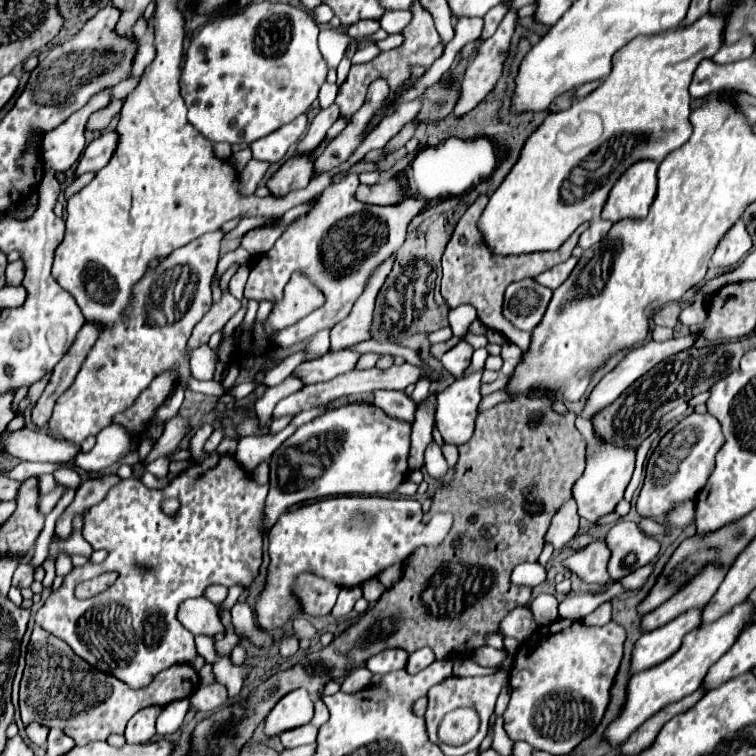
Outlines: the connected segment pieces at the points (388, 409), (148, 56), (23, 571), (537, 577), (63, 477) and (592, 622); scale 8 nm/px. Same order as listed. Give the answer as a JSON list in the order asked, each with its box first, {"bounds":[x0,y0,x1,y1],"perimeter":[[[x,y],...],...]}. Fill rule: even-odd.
[{"bounds":[375,390,415,424],"perimeter":[[[377,390],[375,404],[391,418],[405,420],[409,424],[415,422],[415,402],[399,390]]]},{"bounds":[131,36,155,76],"perimeter":[[[151,36],[149,38],[141,38],[141,42],[139,42],[139,52],[137,52],[137,56],[135,56],[135,66],[133,66],[133,70],[131,70],[131,76],[141,76],[143,74],[143,70],[151,64],[151,60],[155,58],[155,44],[153,44],[153,40],[151,40]]]},{"bounds":[11,560,35,588],"perimeter":[[[21,560],[19,566],[17,566],[17,570],[15,570],[15,574],[13,574],[11,584],[17,586],[17,588],[29,588],[31,582],[33,582],[33,572],[35,570],[31,568],[31,564],[27,560]]]},{"bounds":[511,562,545,586],"perimeter":[[[525,562],[525,564],[519,564],[515,566],[513,570],[513,576],[511,576],[511,582],[513,584],[525,584],[525,586],[537,586],[545,580],[545,568],[539,564],[539,562]]]},{"bounds":[53,468,81,488],"perimeter":[[[61,468],[61,470],[55,471],[53,475],[57,482],[63,482],[69,488],[77,488],[81,484],[81,476],[75,470],[71,470],[71,468]]]},{"bounds":[581,602,612,626],"perimeter":[[[605,602],[605,604],[601,604],[595,612],[591,612],[589,616],[585,616],[581,622],[585,624],[585,626],[605,626],[609,620],[611,620],[612,615],[612,606],[609,602]]]}]

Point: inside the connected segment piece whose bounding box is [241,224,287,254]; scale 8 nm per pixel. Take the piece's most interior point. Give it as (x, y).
(258, 241)

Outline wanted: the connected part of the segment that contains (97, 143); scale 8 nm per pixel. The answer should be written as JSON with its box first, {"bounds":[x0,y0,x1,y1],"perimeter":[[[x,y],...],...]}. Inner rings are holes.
{"bounds":[77,130,117,176],"perimeter":[[[115,130],[111,132],[103,132],[99,138],[95,138],[83,152],[79,164],[77,164],[77,176],[83,172],[99,172],[103,166],[107,166],[107,162],[111,160],[113,152],[115,152],[115,144],[117,144],[117,136]]]}

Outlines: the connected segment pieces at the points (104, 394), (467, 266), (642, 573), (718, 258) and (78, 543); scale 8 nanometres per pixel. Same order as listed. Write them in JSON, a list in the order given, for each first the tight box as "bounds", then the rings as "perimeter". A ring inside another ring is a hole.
[{"bounds":[49,230,227,444],"perimeter":[[[221,230],[205,234],[171,252],[155,268],[145,272],[143,280],[139,280],[139,284],[133,288],[127,312],[123,312],[125,318],[121,320],[121,334],[117,334],[115,328],[101,332],[75,382],[59,396],[49,420],[49,430],[55,436],[77,444],[81,444],[87,436],[97,436],[105,426],[111,424],[113,416],[125,412],[141,390],[145,390],[163,370],[177,370],[179,382],[189,380],[189,388],[195,392],[217,398],[227,392],[221,382],[195,380],[185,354],[193,326],[211,306],[209,284],[217,268],[219,244],[223,236],[225,234]],[[103,369],[107,370],[105,380],[100,376]]]},{"bounds":[441,196,579,352],"perimeter":[[[479,196],[469,208],[467,212],[461,216],[447,248],[443,254],[443,280],[441,280],[441,294],[447,302],[447,306],[453,310],[459,304],[471,304],[477,310],[477,318],[491,330],[501,332],[511,344],[517,344],[523,352],[527,352],[529,344],[531,344],[531,334],[517,330],[513,324],[509,324],[501,310],[503,310],[503,292],[505,292],[505,278],[509,282],[521,280],[521,278],[535,278],[537,274],[553,268],[555,264],[561,264],[565,260],[571,258],[573,248],[577,246],[579,240],[579,230],[575,232],[575,236],[571,236],[571,240],[567,240],[567,244],[563,244],[563,248],[555,250],[555,252],[535,252],[535,254],[523,254],[513,258],[511,262],[505,264],[505,258],[501,256],[493,256],[489,252],[489,248],[485,246],[479,230],[477,230],[477,220],[487,204],[487,196]]]},{"bounds":[621,564,653,590],"perimeter":[[[647,564],[647,566],[643,566],[643,568],[637,568],[631,576],[625,576],[625,578],[621,580],[621,584],[627,586],[629,590],[639,590],[639,588],[647,582],[647,578],[649,578],[651,572],[653,572],[653,564]]]},{"bounds":[713,220,753,270],"perimeter":[[[739,220],[719,242],[715,254],[713,254],[713,266],[721,268],[721,270],[731,270],[737,264],[741,264],[741,260],[745,258],[745,254],[751,250],[753,240],[745,230],[743,220]]]},{"bounds":[49,530,93,558],"perimeter":[[[73,530],[69,538],[57,538],[49,544],[49,556],[57,558],[61,552],[73,556],[73,554],[81,554],[81,556],[91,556],[93,548],[87,544],[87,540],[81,536],[81,532]]]}]

